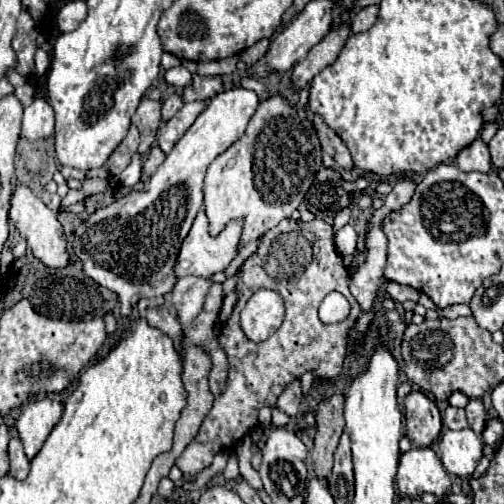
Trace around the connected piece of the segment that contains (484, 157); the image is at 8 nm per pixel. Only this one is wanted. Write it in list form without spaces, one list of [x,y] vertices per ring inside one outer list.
[[[478,137],[470,147],[466,147],[464,151],[460,151],[460,155],[456,157],[456,165],[458,165],[460,171],[488,173],[490,167],[492,167],[488,145]]]

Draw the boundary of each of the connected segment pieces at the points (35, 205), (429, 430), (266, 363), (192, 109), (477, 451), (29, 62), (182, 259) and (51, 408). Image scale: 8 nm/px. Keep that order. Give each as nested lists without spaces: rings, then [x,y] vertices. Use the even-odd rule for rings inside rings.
[[[14,181],[14,191],[10,197],[10,213],[8,213],[10,221],[16,225],[16,229],[28,239],[28,247],[32,249],[34,257],[38,257],[42,263],[46,263],[48,267],[66,267],[68,263],[68,253],[66,253],[66,239],[64,239],[64,231],[62,225],[58,221],[58,213],[54,213],[52,209],[48,209],[40,197],[36,197],[26,185]]]
[[[412,391],[404,399],[406,437],[416,447],[430,447],[442,431],[442,417],[432,399],[420,391]]]
[[[284,219],[262,237],[258,251],[242,265],[238,281],[242,297],[236,303],[226,329],[222,329],[218,337],[220,347],[226,351],[230,361],[228,387],[214,399],[214,407],[204,417],[198,435],[176,461],[176,467],[182,471],[188,483],[196,481],[196,477],[212,465],[216,453],[234,449],[242,435],[258,425],[258,411],[262,407],[274,407],[282,389],[294,379],[300,379],[302,373],[314,371],[314,375],[322,379],[338,377],[346,357],[348,335],[360,315],[360,305],[348,291],[348,275],[350,273],[334,247],[332,225],[322,219],[314,219],[310,223]],[[266,265],[272,267],[274,275],[268,273]],[[262,287],[276,289],[280,295],[284,295],[286,317],[282,327],[270,339],[252,343],[242,333],[240,309],[246,305],[250,295]],[[330,291],[342,293],[350,303],[350,315],[342,323],[326,324],[318,319],[318,305]]]
[[[208,99],[184,103],[184,107],[158,129],[158,145],[164,153],[172,151],[172,147],[178,143],[178,139],[190,129],[190,125],[196,121],[196,117],[206,109],[206,103],[208,103]]]
[[[472,429],[446,431],[440,437],[440,459],[448,473],[468,477],[482,459],[482,439]]]
[[[22,9],[22,15],[18,17],[18,31],[16,31],[12,45],[14,45],[16,57],[18,57],[16,71],[24,77],[30,77],[32,73],[36,73],[36,69],[34,69],[36,37],[38,37],[38,31],[34,27],[34,21],[32,21],[30,13],[26,9]]]
[[[200,209],[198,215],[196,215],[196,219],[194,219],[194,225],[192,225],[188,237],[186,237],[184,243],[182,243],[182,249],[180,249],[180,255],[178,255],[178,261],[176,261],[176,275],[178,275],[178,277],[186,277],[186,275],[212,277],[214,273],[224,271],[224,269],[234,261],[234,257],[236,257],[238,251],[240,251],[242,225],[244,225],[242,219],[232,219],[232,221],[214,237],[214,235],[208,233],[208,217],[206,217],[206,213]]]
[[[50,397],[36,399],[22,409],[16,421],[16,429],[24,443],[28,459],[32,459],[40,451],[42,443],[46,441],[54,425],[60,421],[60,417],[62,417],[62,403],[52,401]]]

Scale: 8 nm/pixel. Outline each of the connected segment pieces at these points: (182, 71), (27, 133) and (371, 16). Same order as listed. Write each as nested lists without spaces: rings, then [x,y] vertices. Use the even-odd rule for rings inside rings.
[[[178,65],[178,67],[174,67],[174,69],[168,69],[166,75],[164,75],[164,79],[166,79],[170,85],[174,85],[176,89],[182,89],[182,87],[186,87],[186,85],[192,81],[192,75],[188,73],[186,67]]]
[[[38,97],[32,101],[32,105],[24,109],[22,135],[30,141],[36,141],[46,139],[52,133],[54,133],[54,111],[46,99]]]
[[[376,5],[364,7],[362,11],[356,13],[356,17],[354,17],[354,21],[352,21],[352,33],[356,35],[356,33],[368,31],[368,29],[374,25],[376,17],[378,17],[378,7],[376,7]]]

